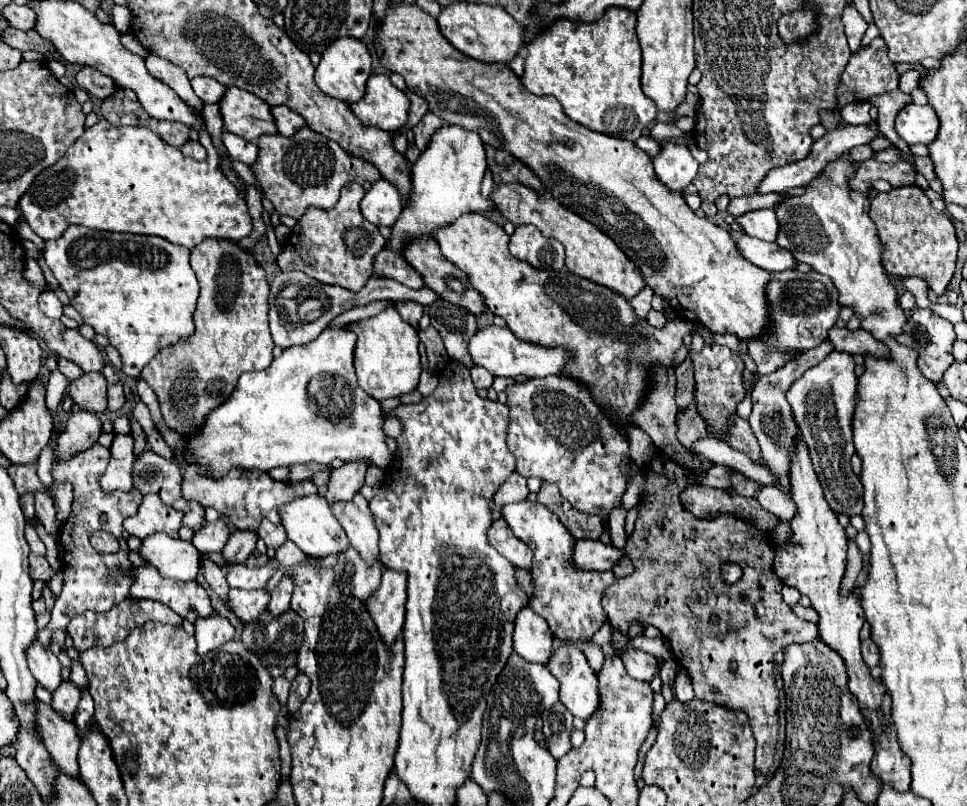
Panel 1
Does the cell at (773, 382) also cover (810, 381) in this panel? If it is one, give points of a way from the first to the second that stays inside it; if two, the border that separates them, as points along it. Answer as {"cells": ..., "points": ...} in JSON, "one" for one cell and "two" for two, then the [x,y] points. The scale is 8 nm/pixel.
{"cells":"two","points":[[799,434],[794,414],[786,397],[788,389],[808,369],[821,363],[835,350]]}

